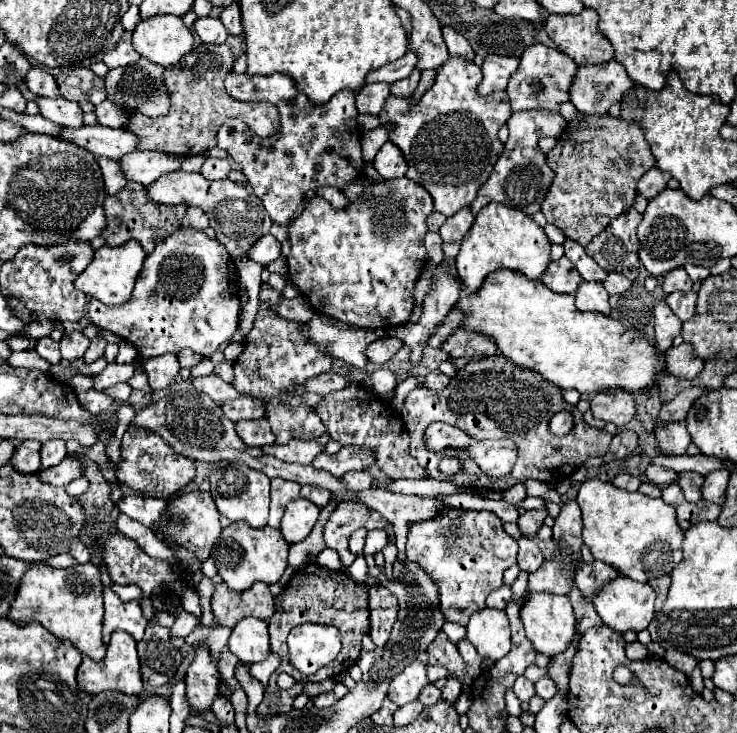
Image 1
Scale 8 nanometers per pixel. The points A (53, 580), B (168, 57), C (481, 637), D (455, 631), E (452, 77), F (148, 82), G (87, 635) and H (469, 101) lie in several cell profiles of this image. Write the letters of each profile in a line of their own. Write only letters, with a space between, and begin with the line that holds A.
A G
B
C
D
E H
F

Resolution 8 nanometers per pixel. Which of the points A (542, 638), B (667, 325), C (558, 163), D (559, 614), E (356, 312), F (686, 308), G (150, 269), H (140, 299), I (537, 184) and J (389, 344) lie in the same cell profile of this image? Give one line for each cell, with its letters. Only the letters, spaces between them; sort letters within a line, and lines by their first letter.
A D
B
C
E
F
G H
I
J

